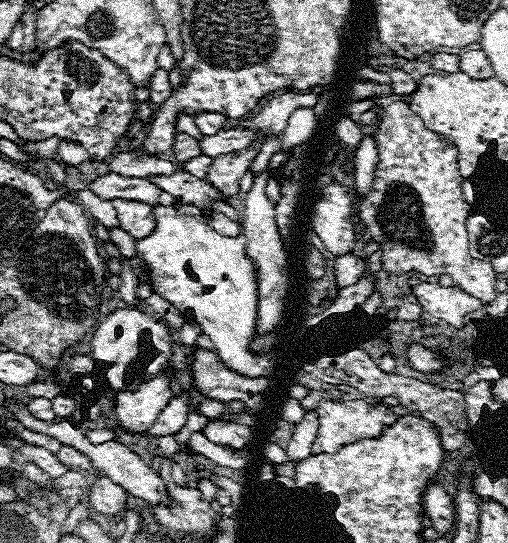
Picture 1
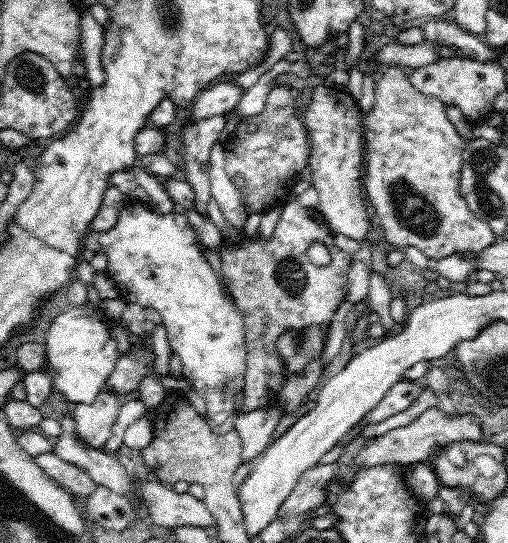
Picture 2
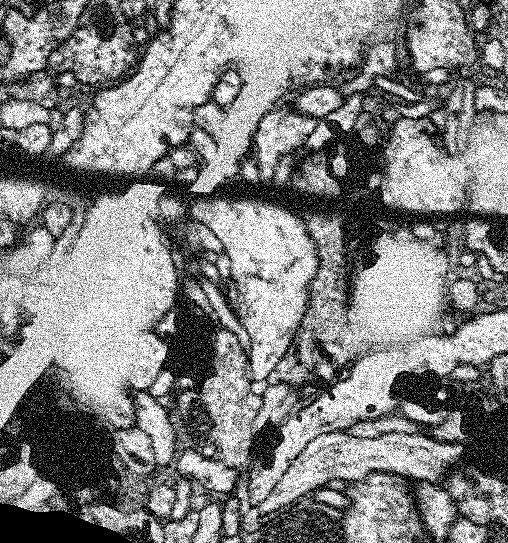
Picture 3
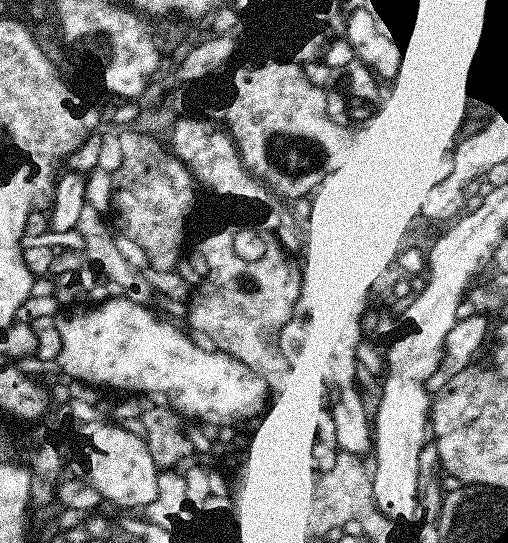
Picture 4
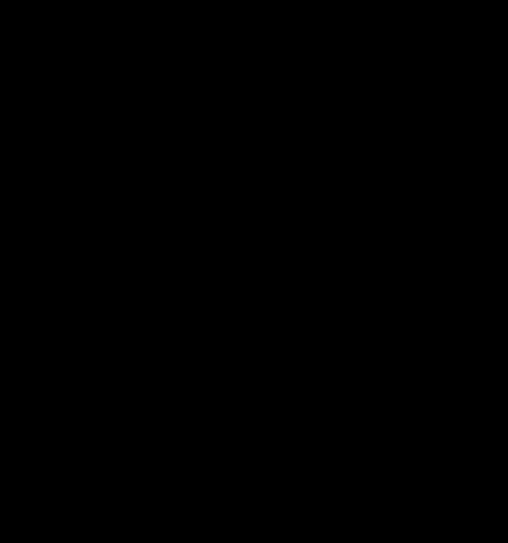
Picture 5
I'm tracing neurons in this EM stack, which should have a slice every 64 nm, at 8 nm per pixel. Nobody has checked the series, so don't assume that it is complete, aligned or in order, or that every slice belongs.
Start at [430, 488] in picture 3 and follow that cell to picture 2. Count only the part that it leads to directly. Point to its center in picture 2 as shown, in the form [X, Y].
[421, 479]

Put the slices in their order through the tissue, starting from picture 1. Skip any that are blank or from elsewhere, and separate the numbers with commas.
1, 4, 2, 3

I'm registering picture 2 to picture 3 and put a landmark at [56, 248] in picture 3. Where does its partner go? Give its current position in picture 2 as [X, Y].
[30, 373]

